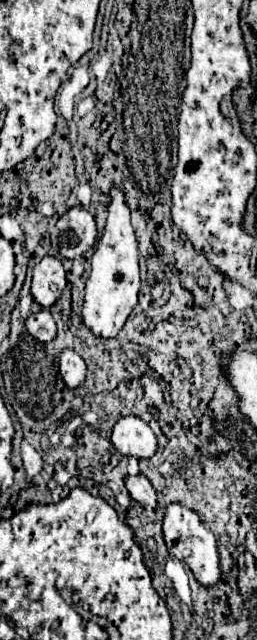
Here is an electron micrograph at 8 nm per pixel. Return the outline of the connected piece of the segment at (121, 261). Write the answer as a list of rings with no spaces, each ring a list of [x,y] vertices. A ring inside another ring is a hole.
[[[118,185],[110,187],[108,219],[92,255],[92,273],[86,281],[86,297],[82,305],[84,325],[98,337],[116,337],[128,319],[130,311],[138,303],[140,289],[140,267],[138,267],[138,243],[130,225],[130,209],[124,191]]]

